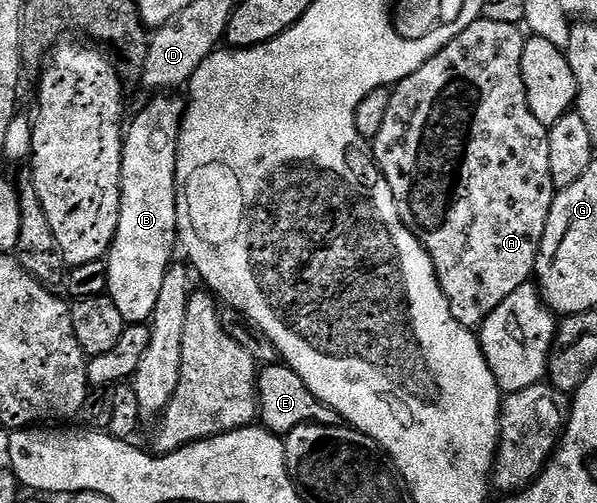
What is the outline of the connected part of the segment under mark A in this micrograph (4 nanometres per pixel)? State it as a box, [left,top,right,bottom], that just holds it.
[374,17,557,329]

